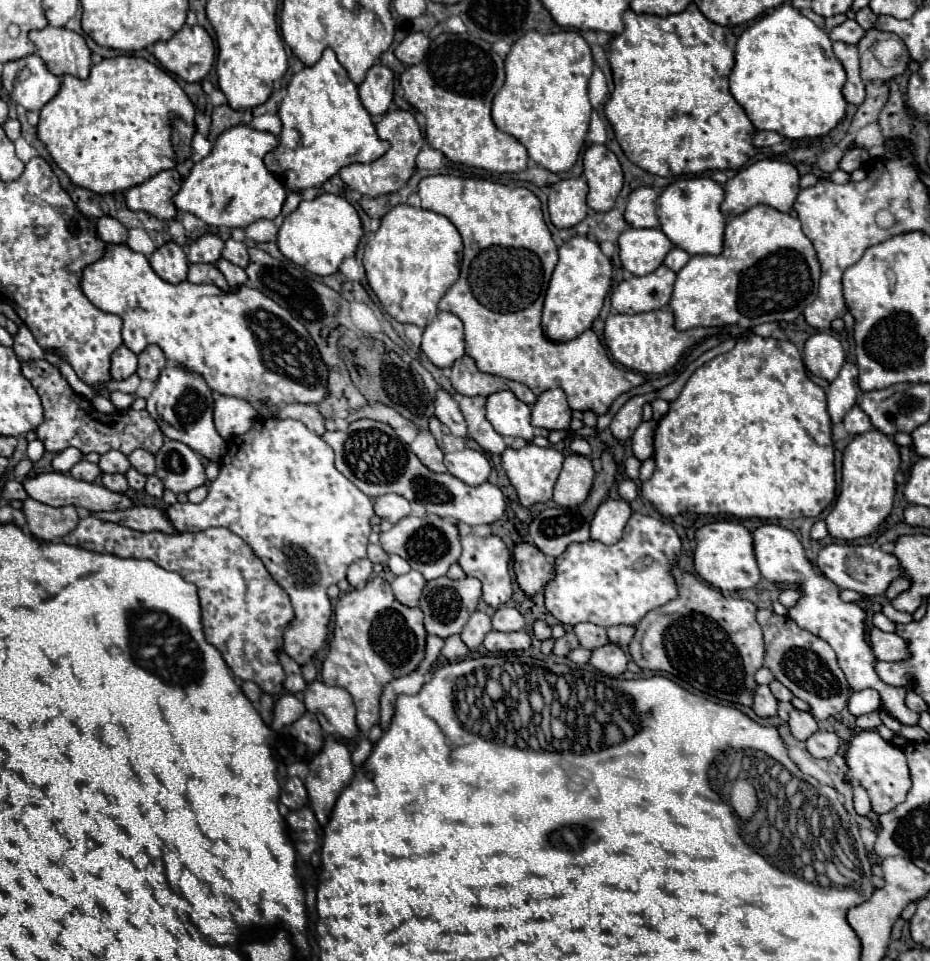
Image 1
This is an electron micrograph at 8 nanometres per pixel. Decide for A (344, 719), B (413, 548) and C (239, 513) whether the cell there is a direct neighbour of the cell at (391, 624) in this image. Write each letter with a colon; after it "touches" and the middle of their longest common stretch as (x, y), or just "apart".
A: touches (352, 700)
B: apart
C: touches (331, 625)

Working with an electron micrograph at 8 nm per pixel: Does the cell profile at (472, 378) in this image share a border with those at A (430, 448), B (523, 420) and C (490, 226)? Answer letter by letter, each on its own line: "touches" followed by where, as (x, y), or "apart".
A: apart
B: touches (512, 393)
C: touches (501, 375)

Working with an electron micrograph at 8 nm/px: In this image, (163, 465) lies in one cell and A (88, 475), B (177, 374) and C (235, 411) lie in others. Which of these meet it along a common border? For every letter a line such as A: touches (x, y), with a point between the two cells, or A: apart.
A: apart
B: touches (186, 445)
C: apart

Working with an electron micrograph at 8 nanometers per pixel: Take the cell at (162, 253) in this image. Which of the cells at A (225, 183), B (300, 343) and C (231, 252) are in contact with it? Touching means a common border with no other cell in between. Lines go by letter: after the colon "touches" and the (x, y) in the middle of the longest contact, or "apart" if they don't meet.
A: apart
B: touches (162, 277)
C: apart

